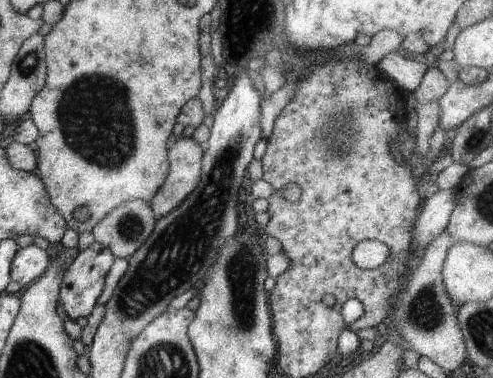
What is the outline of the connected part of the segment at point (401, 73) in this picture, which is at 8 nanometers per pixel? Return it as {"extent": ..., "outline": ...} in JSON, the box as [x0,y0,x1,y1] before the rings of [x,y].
{"extent":[375,51,427,92],"outline":[[[399,51],[386,53],[375,65],[375,68],[399,87],[402,92],[411,92],[419,85],[427,66],[399,55]]]}

